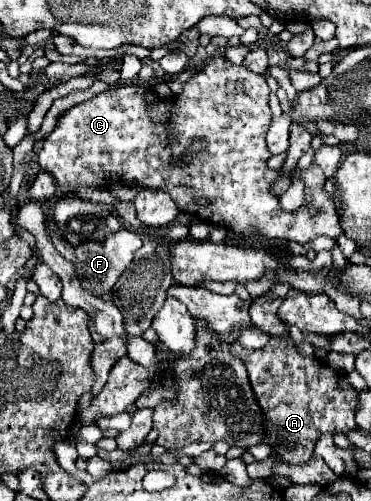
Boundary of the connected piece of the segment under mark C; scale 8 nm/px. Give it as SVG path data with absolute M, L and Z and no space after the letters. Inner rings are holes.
M214 56L202 70L200 70L200 74L196 74L196 76L192 76L186 84L184 84L184 92L180 94L180 96L174 96L174 98L168 98L168 100L160 100L158 104L146 104L144 102L144 90L152 90L154 88L154 82L150 82L150 84L146 84L146 86L116 86L116 88L110 88L110 90L106 90L106 92L102 92L102 94L96 94L94 98L90 98L90 100L86 100L86 102L82 102L82 104L76 104L76 106L72 106L68 112L64 112L62 116L60 116L60 120L56 122L56 128L52 130L52 134L49 134L44 140L42 150L38 153L38 164L40 165L42 170L46 172L50 172L54 178L56 178L56 182L58 182L58 186L60 186L60 190L64 192L64 194L74 194L78 188L82 188L82 186L94 186L94 188L106 188L106 186L110 186L110 184L116 184L116 182L120 182L120 184L128 184L128 186L132 186L132 184L138 184L138 186L146 186L146 188L160 188L160 190L166 190L176 202L178 202L178 208L182 210L182 212L188 212L188 214L196 214L200 220L208 220L208 222L212 222L212 224L218 224L218 226L226 226L226 228L232 228L234 232L250 232L250 228L256 228L264 238L278 238L278 240L294 240L294 242L298 242L298 244L308 244L310 240L314 240L316 236L328 236L328 238L332 238L332 240L338 240L338 236L342 234L342 228L340 228L340 224L338 224L338 212L336 212L336 204L332 202L332 198L324 192L324 184L326 184L326 176L322 174L322 170L318 170L318 166L310 166L306 172L304 172L304 182L306 182L306 202L304 202L304 206L302 208L298 208L298 210L294 210L294 212L284 212L282 208L280 208L280 202L278 202L278 198L276 196L272 196L270 194L270 182L274 182L274 178L276 178L276 172L274 170L268 170L266 168L266 160L270 158L270 152L266 150L266 142L264 142L264 136L266 136L266 132L264 130L268 130L268 126L270 126L270 122L272 122L272 112L270 112L270 104L268 104L268 96L270 96L270 88L268 88L268 84L266 84L266 80L264 80L264 76L258 76L258 74L254 74L254 72L250 72L250 70L246 70L244 66L234 66L234 64L230 64L226 58L222 58L222 56ZM192 138L206 138L208 140L208 148L200 154L200 156L190 156L188 154L188 144L190 144L190 140ZM188 154L188 158L190 158L190 162L188 162L188 166L180 166L180 168L176 168L176 164L178 162L182 162L182 156L186 156Z

